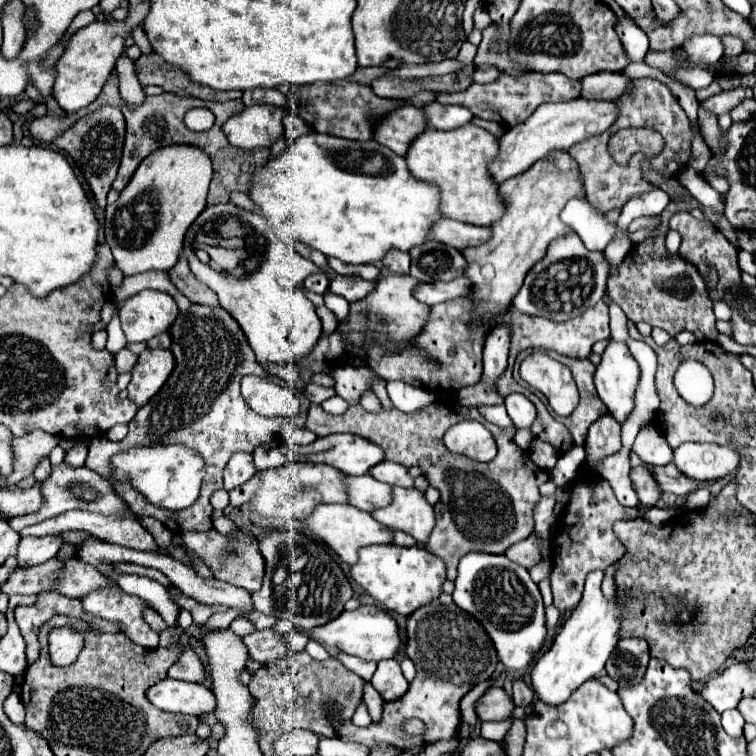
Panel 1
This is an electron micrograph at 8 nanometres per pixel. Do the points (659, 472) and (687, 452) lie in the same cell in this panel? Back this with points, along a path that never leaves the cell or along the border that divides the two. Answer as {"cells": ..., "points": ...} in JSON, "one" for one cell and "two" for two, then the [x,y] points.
{"cells":"two","points":[[673,462],[676,464],[676,467],[678,467],[678,469],[681,471],[681,474],[685,475],[685,478],[693,479],[695,482],[709,482]]}

